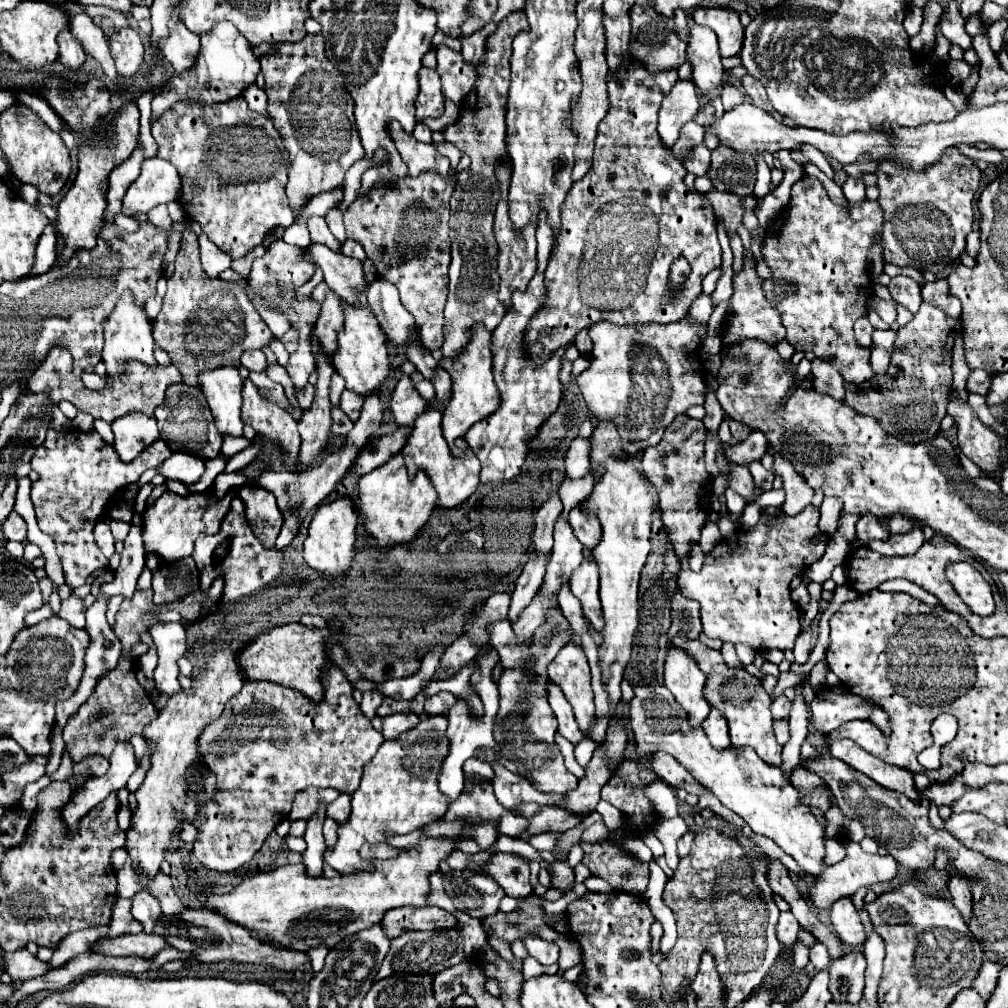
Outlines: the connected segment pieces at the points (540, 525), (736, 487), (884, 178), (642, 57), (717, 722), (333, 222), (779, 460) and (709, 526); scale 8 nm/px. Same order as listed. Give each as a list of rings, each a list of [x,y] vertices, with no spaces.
[[[557,491],[549,495],[549,499],[539,507],[535,515],[535,533],[533,533],[533,549],[529,557],[545,555],[553,547],[553,527],[555,519],[561,515],[561,499],[557,497]]]
[[[733,465],[729,487],[749,501],[753,497],[753,489],[755,489],[755,483],[753,483],[753,477],[751,477],[749,469],[741,467],[741,465]]]
[[[953,147],[921,171],[897,169],[893,163],[885,161],[877,167],[875,175],[879,205],[885,217],[885,261],[941,275],[951,273],[953,265],[965,251],[965,237],[973,227],[973,201],[981,183],[981,171],[969,157]]]
[[[633,7],[631,11],[631,57],[635,57],[637,61],[641,61],[643,65],[647,65],[649,71],[661,71],[661,69],[677,69],[679,65],[685,63],[685,41],[681,41],[675,31],[673,31],[673,19],[669,17],[661,17],[657,11],[653,11],[651,7],[639,9]]]
[[[711,709],[709,717],[703,721],[703,729],[705,729],[707,737],[709,737],[709,743],[711,743],[715,749],[727,749],[727,747],[731,745],[725,717],[723,717],[717,709]]]
[[[341,203],[333,207],[333,209],[331,209],[326,215],[325,219],[332,234],[341,244],[343,244],[347,237],[345,234],[343,216],[340,211],[340,205]]]
[[[770,452],[774,457],[773,469],[783,479],[783,489],[787,493],[787,499],[783,503],[783,511],[787,515],[797,515],[807,505],[811,505],[813,489],[805,483],[805,477],[793,469],[791,462],[780,452]]]
[[[707,521],[705,523],[705,529],[701,529],[701,539],[699,539],[701,549],[703,549],[705,553],[709,553],[709,551],[717,545],[717,541],[719,541],[719,539],[721,539],[719,527],[715,523]]]

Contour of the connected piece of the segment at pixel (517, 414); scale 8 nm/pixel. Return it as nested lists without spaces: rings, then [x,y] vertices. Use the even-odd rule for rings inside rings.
[[[541,211],[539,215],[539,227],[537,227],[537,273],[531,279],[527,291],[513,293],[513,309],[505,313],[499,327],[493,331],[493,375],[495,383],[501,395],[499,409],[487,417],[485,421],[479,421],[469,429],[465,435],[465,441],[475,451],[475,455],[481,461],[481,483],[497,483],[497,481],[511,481],[521,473],[521,467],[525,459],[531,453],[529,441],[537,437],[537,431],[545,417],[549,413],[557,411],[557,405],[563,399],[563,387],[559,383],[559,367],[561,367],[561,355],[565,349],[555,351],[543,365],[535,365],[527,359],[527,353],[523,349],[523,331],[531,319],[531,315],[543,305],[545,301],[545,269],[553,251],[553,231],[547,225],[547,213]]]

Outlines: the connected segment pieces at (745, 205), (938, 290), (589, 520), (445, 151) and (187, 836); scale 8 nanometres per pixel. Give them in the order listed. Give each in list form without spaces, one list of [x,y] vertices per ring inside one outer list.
[[[713,191],[713,193],[707,193],[705,197],[711,201],[717,217],[725,223],[727,231],[735,231],[741,225],[743,211],[745,209],[755,209],[755,205],[757,205],[757,199],[755,197],[741,199],[741,197],[733,195],[733,193]]]
[[[939,279],[937,283],[925,283],[921,289],[921,297],[925,303],[939,307],[953,319],[961,315],[961,301],[957,301],[957,297],[949,293],[949,285],[945,279]]]
[[[577,503],[571,511],[569,511],[569,523],[577,535],[577,539],[593,549],[593,545],[597,545],[597,541],[601,541],[601,523],[597,521],[597,517],[589,517],[589,513],[585,513],[585,503]]]
[[[444,142],[437,146],[437,150],[450,161],[451,170],[456,172],[456,167],[459,163],[461,152],[451,143]]]
[[[181,823],[175,835],[177,835],[181,841],[185,841],[185,843],[193,843],[193,841],[195,841],[195,829],[193,829],[191,823]]]

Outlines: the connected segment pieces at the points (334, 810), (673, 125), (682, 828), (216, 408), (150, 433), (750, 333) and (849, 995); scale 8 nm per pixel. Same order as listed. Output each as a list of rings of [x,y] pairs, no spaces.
[[[339,795],[329,807],[327,807],[327,817],[331,817],[337,825],[341,825],[341,821],[347,821],[349,819],[349,805],[351,797],[349,795]]]
[[[691,79],[677,81],[659,111],[659,135],[665,145],[679,139],[681,127],[699,113],[699,95]]]
[[[677,816],[673,819],[658,821],[654,827],[655,836],[661,840],[665,848],[665,858],[669,866],[677,867],[679,857],[677,855],[677,841],[688,831],[685,821]]]
[[[217,367],[199,375],[203,395],[213,413],[215,425],[223,435],[243,437],[241,387],[243,381],[235,367]]]
[[[139,411],[113,421],[111,429],[115,433],[115,451],[123,461],[135,459],[147,445],[159,439],[157,421]]]
[[[743,249],[743,269],[739,273],[735,273],[735,293],[731,297],[731,303],[727,307],[727,313],[723,317],[721,323],[721,345],[723,349],[731,347],[731,345],[741,345],[745,339],[759,339],[767,345],[777,345],[779,341],[785,339],[785,327],[779,321],[779,311],[771,307],[771,303],[765,299],[761,283],[763,279],[757,275],[757,265],[755,265],[755,257],[749,249]]]
[[[861,951],[845,953],[841,961],[833,961],[829,971],[831,975],[829,991],[833,995],[833,1001],[859,1003],[865,987],[863,973],[865,973],[865,957]]]

